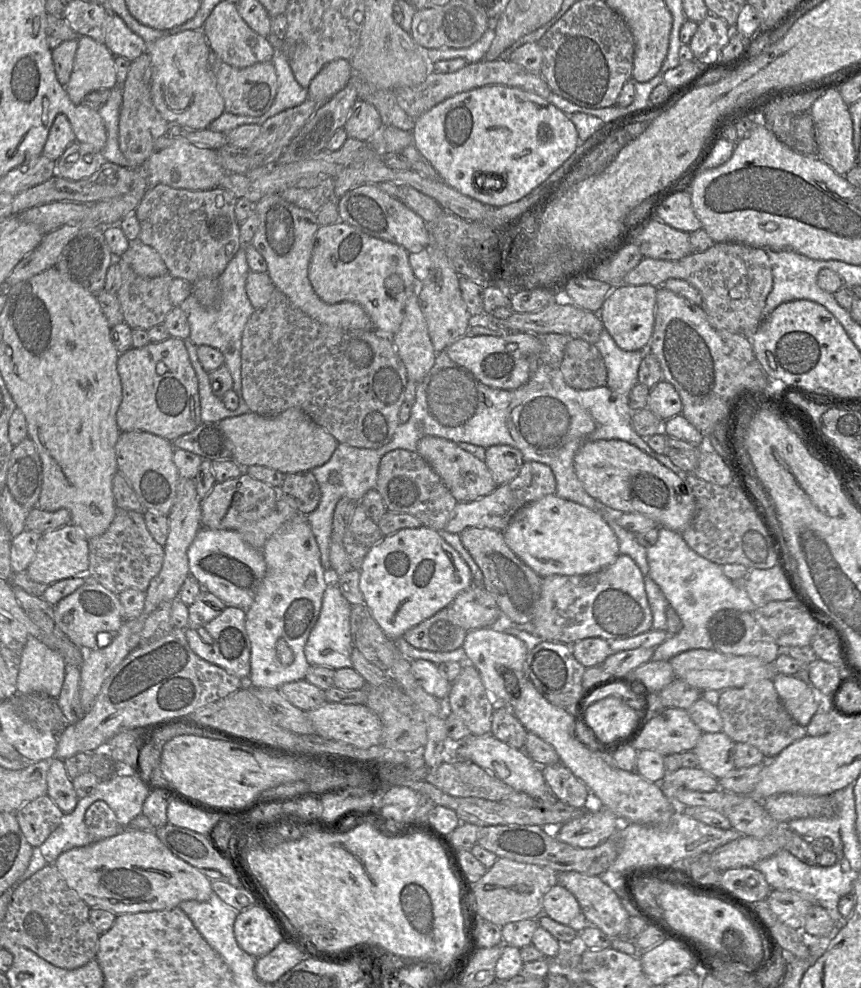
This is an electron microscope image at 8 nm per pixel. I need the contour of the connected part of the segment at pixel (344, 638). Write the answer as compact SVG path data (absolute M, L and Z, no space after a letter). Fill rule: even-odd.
M326 574L328 584L324 592L322 607L305 645L305 656L310 666L326 666L334 670L352 668L351 652L354 647L351 634L350 614L352 605L340 592L337 583Z

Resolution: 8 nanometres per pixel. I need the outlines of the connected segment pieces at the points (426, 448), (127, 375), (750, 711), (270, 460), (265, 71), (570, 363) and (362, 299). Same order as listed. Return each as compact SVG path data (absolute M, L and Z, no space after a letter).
M427 435L417 443L417 451L440 476L457 502L471 502L480 499L497 488L491 471L484 461L463 450L453 441Z
M169 336L163 341L149 342L120 353L117 373L122 399L116 422L121 432L145 431L172 442L202 423L198 379L182 339Z
M762 679L741 688L719 692L717 706L723 720L722 732L735 743L752 745L759 749L765 758L773 758L806 736L806 728L797 724L786 711L771 679Z
M298 407L288 408L275 416L262 416L249 411L220 420L218 424L232 443L232 460L243 468L259 465L284 474L311 471L325 464L338 445L334 436Z
M210 50L209 63L224 99L224 111L236 115L257 117L269 110L278 91L278 78L272 61L236 68L223 62Z
M580 338L567 343L559 366L567 385L577 390L588 390L605 385L607 371L597 347Z
M342 220L320 226L316 232L308 277L322 301L359 304L370 317L374 330L389 337L398 331L407 298L419 286L405 248L372 237Z

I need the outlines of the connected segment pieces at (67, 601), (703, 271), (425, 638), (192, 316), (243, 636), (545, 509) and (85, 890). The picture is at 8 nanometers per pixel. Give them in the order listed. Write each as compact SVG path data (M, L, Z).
M89 582L72 594L64 597L55 605L55 620L61 631L82 651L102 649L98 647L99 634L114 635L121 627L121 604L118 595L97 582Z
M737 242L715 243L704 252L691 253L679 260L643 258L624 277L623 283L660 287L671 278L685 280L701 293L701 308L713 327L746 338L751 338L764 320L763 309L773 287L771 265L765 250Z
M448 606L437 612L432 617L407 630L404 633L403 638L411 646L420 650L431 652L451 652L463 645L467 632L468 631L457 623L456 616L451 606Z
M241 245L234 257L227 264L223 273L219 276L221 295L215 307L205 308L201 306L191 294L178 306L185 313L189 323L189 340L195 346L211 346L223 354L224 365L228 368L232 380L236 380L235 388L240 388L241 394L242 332L246 322L255 311L245 291L246 277L249 271L245 247Z
M226 607L222 613L198 627L183 629L191 650L201 659L217 665L228 673L246 681L250 674L251 644L245 628L246 610Z
M556 494L546 495L518 510L503 535L509 548L542 578L595 573L620 555L618 538L598 511Z
M124 829L113 837L63 852L54 863L68 886L90 908L104 908L116 915L173 909L188 900L207 901L213 893L212 881L197 868L175 856L162 844L155 831Z

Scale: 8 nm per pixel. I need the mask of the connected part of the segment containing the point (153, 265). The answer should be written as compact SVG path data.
M138 240L132 241L121 257L139 276L154 278L168 274L168 269L159 253Z

